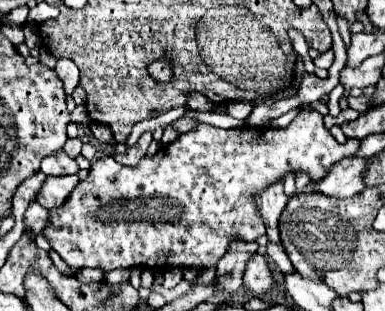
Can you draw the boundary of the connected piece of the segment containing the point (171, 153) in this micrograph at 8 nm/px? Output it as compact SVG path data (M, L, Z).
M304 109L286 129L248 125L238 129L218 129L198 123L174 143L162 145L152 159L142 159L136 167L124 167L110 157L98 159L90 167L88 179L78 183L70 199L62 207L50 211L50 223L46 225L44 235L50 239L54 251L76 269L214 269L222 255L226 255L230 243L252 243L264 235L266 227L254 203L258 191L282 181L290 171L304 171L312 181L324 179L338 161L356 155L360 141L348 139L344 145L338 143L320 117L318 111Z

